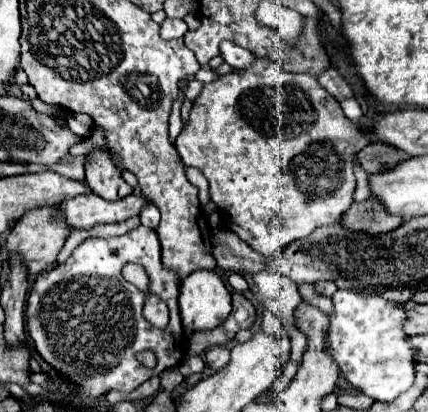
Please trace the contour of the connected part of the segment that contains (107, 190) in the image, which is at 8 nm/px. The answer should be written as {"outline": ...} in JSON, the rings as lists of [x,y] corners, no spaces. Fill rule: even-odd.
{"outline":[[[91,152],[91,160],[87,162],[85,182],[93,188],[93,192],[109,202],[115,198],[125,198],[133,192],[133,188],[121,178],[121,172],[113,166],[107,152]]]}

